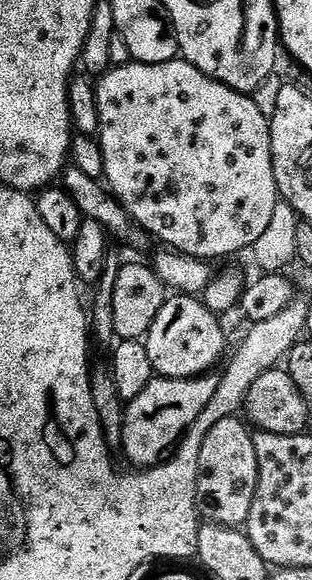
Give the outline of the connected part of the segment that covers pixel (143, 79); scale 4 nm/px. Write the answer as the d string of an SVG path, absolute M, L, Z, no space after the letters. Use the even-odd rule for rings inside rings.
M176 59L169 63L156 65L116 65L98 78L95 85L97 95L97 111L99 112L99 132L97 140L105 155L105 185L119 202L127 216L143 230L144 233L164 241L168 250L183 253L186 257L196 257L198 261L215 263L218 257L231 257L234 253L250 250L251 246L261 239L261 234L269 227L273 219L273 211L281 204L277 179L273 175L273 151L271 150L271 122L257 107L254 96L238 93L207 77L197 67L187 61Z

